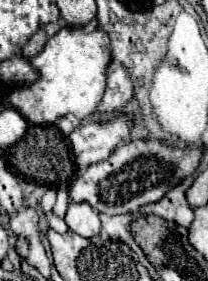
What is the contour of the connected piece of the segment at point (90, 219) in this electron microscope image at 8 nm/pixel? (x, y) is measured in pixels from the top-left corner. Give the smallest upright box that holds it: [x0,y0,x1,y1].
[65,202,101,236]

